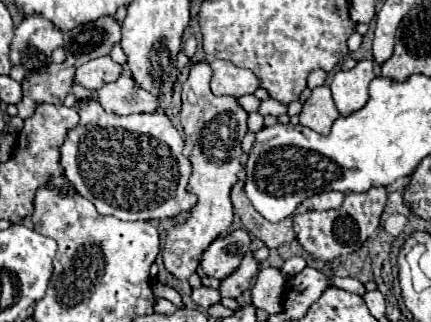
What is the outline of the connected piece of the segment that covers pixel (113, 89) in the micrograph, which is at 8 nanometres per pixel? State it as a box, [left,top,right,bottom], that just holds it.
[96,75,158,115]

